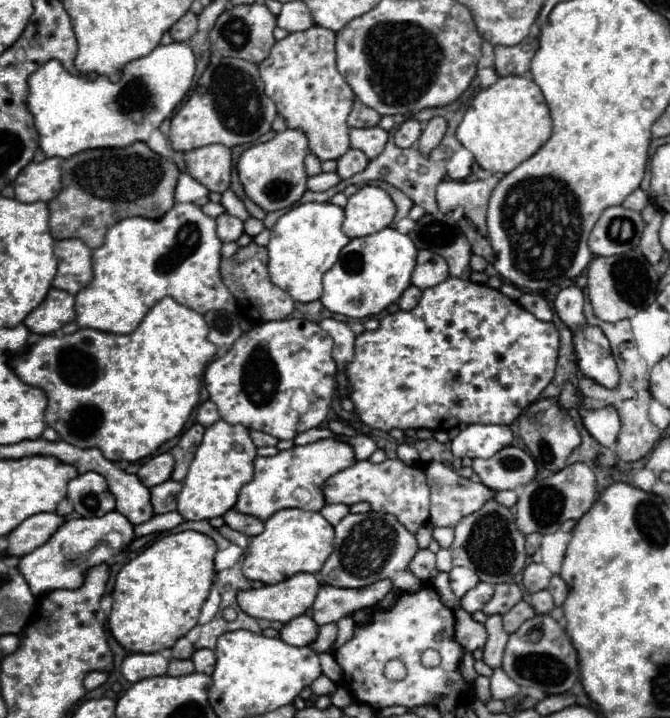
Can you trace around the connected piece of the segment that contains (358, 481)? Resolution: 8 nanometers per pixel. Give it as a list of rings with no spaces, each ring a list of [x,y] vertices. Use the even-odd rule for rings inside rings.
[[[368,460],[364,462],[356,462],[352,464],[350,468],[330,476],[324,486],[322,486],[322,492],[324,492],[324,500],[326,504],[356,504],[356,502],[370,502],[372,504],[372,510],[374,512],[388,512],[388,514],[394,514],[410,532],[416,532],[422,524],[426,524],[426,520],[430,518],[430,488],[426,484],[426,474],[424,474],[424,468],[422,466],[406,466],[402,464],[400,460],[384,460],[380,464],[372,464]]]

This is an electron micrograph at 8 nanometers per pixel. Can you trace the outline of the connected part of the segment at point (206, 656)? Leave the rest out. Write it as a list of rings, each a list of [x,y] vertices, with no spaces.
[[[202,648],[202,650],[196,650],[196,652],[192,654],[192,662],[194,662],[194,666],[196,666],[196,672],[212,674],[214,664],[216,664],[216,656],[214,656],[212,650]]]

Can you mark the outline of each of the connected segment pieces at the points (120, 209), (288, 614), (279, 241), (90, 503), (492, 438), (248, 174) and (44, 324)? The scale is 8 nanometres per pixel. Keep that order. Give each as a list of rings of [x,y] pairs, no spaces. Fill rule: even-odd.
[[[134,142],[126,148],[78,152],[62,162],[62,190],[48,202],[50,234],[58,240],[78,238],[94,250],[118,220],[130,216],[162,218],[174,206],[178,176],[180,170],[176,164],[152,152],[144,142]]]
[[[302,572],[302,574],[296,574],[296,576],[292,576],[292,578],[288,578],[288,580],[280,582],[280,584],[274,584],[274,586],[262,586],[262,588],[256,588],[256,590],[240,592],[238,594],[238,604],[252,618],[278,620],[278,622],[286,624],[292,618],[302,616],[314,604],[314,598],[316,598],[318,590],[320,590],[318,576]]]
[[[306,202],[290,208],[278,218],[268,242],[268,270],[276,286],[286,290],[296,302],[314,302],[322,296],[322,276],[338,260],[340,250],[350,242],[342,232],[344,210],[330,202]]]
[[[86,472],[68,482],[68,500],[74,510],[84,516],[104,516],[114,510],[114,496],[108,490],[104,476],[96,472]]]
[[[470,424],[452,442],[456,458],[490,458],[498,450],[510,446],[512,432],[502,424]]]
[[[286,128],[284,132],[276,134],[272,140],[264,144],[256,144],[244,150],[240,154],[236,170],[246,196],[266,212],[290,208],[306,192],[306,180],[308,180],[304,170],[306,152],[308,152],[308,140],[304,132],[292,128]]]
[[[50,288],[44,302],[26,316],[24,326],[34,334],[44,336],[58,332],[64,324],[72,322],[74,318],[74,296],[64,290]]]

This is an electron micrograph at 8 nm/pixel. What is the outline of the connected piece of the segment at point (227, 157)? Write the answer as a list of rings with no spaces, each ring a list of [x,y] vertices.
[[[210,144],[184,154],[188,174],[202,182],[210,192],[224,192],[230,186],[232,152],[222,144]]]

